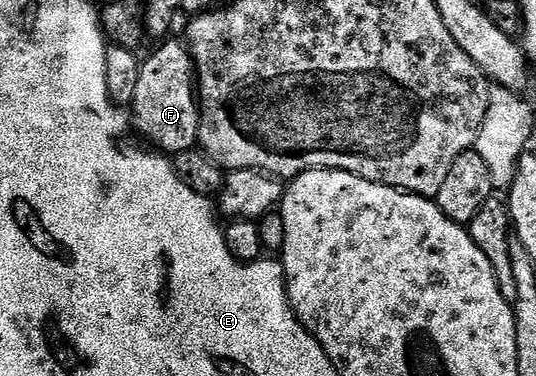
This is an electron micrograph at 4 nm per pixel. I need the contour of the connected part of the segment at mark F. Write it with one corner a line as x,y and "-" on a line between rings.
175,37
167,38
165,41
159,42
157,44
158,47
155,49
154,52
151,53
150,56
143,58
141,60
142,68
140,69
140,78
138,83
136,84
136,94
133,95
132,101
130,102
128,111
129,114
132,116
132,127
139,131
140,134
143,135
144,138
147,139
149,146
151,148
157,149
161,154
167,157
173,157
179,155
180,153
184,153
185,151
192,151
195,150
196,144
198,142
198,97
196,94
196,76
194,74
194,69
192,66
192,60
190,57
189,50
183,42
181,38
174,39

